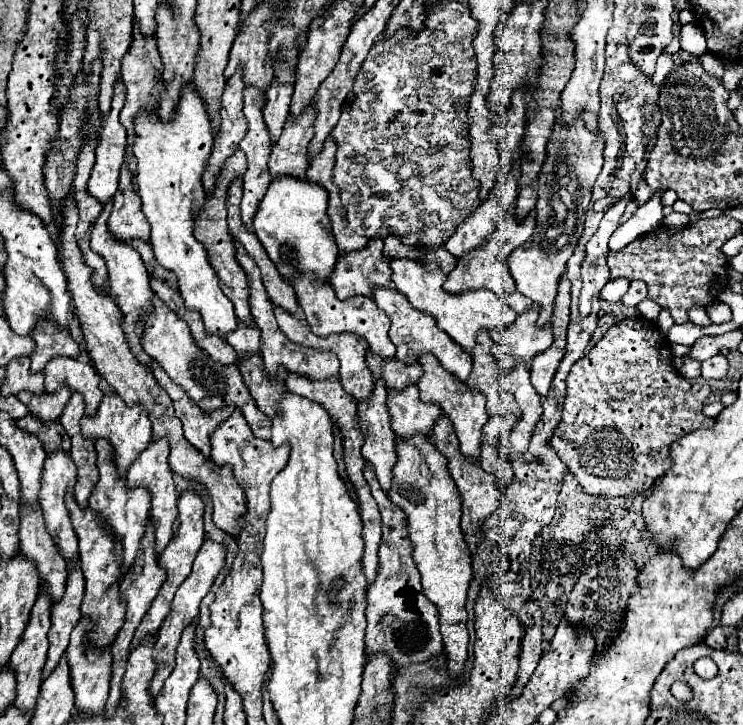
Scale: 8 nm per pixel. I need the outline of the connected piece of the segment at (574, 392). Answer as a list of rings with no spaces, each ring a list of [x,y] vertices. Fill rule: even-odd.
[[[641,315],[627,317],[613,325],[605,337],[571,367],[567,377],[563,417],[553,433],[551,445],[589,495],[617,499],[647,493],[667,471],[667,465],[671,465],[667,457],[671,443],[687,433],[709,429],[713,425],[713,419],[705,417],[701,411],[711,393],[709,383],[699,379],[699,383],[693,385],[675,371],[669,341],[663,339],[659,329],[653,325],[655,323]]]

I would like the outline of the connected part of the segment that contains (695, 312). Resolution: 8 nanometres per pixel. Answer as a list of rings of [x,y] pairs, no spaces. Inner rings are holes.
[[[691,309],[689,317],[691,317],[691,323],[695,323],[699,327],[709,327],[711,325],[711,319],[709,319],[705,309]]]

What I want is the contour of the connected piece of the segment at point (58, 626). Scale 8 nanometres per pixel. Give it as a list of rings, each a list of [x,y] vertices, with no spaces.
[[[75,567],[75,573],[67,577],[67,589],[61,597],[59,605],[55,605],[55,613],[51,613],[51,629],[49,629],[49,653],[43,667],[43,679],[47,679],[55,665],[61,661],[67,649],[69,635],[73,627],[79,623],[79,605],[83,601],[83,573]]]

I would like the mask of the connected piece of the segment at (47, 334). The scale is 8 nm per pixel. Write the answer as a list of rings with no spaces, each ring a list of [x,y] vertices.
[[[39,319],[33,329],[35,353],[31,355],[31,373],[41,373],[55,357],[79,357],[79,347],[67,331],[57,329],[51,321]]]

